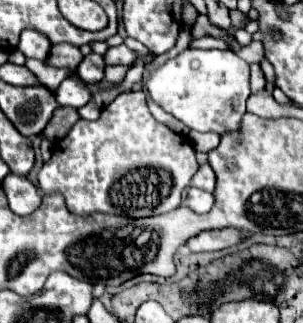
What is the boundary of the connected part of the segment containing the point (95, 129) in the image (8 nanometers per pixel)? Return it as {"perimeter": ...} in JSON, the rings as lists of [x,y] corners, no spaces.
{"perimeter":[[[136,90],[124,92],[112,104],[104,106],[98,120],[78,120],[68,136],[54,144],[52,158],[38,172],[38,182],[42,192],[46,194],[60,192],[66,198],[68,210],[74,214],[86,216],[92,212],[106,212],[128,218],[144,218],[166,214],[178,208],[182,202],[182,192],[190,186],[196,170],[198,162],[192,144],[184,136],[156,122],[148,110],[146,94],[142,90]]]}

